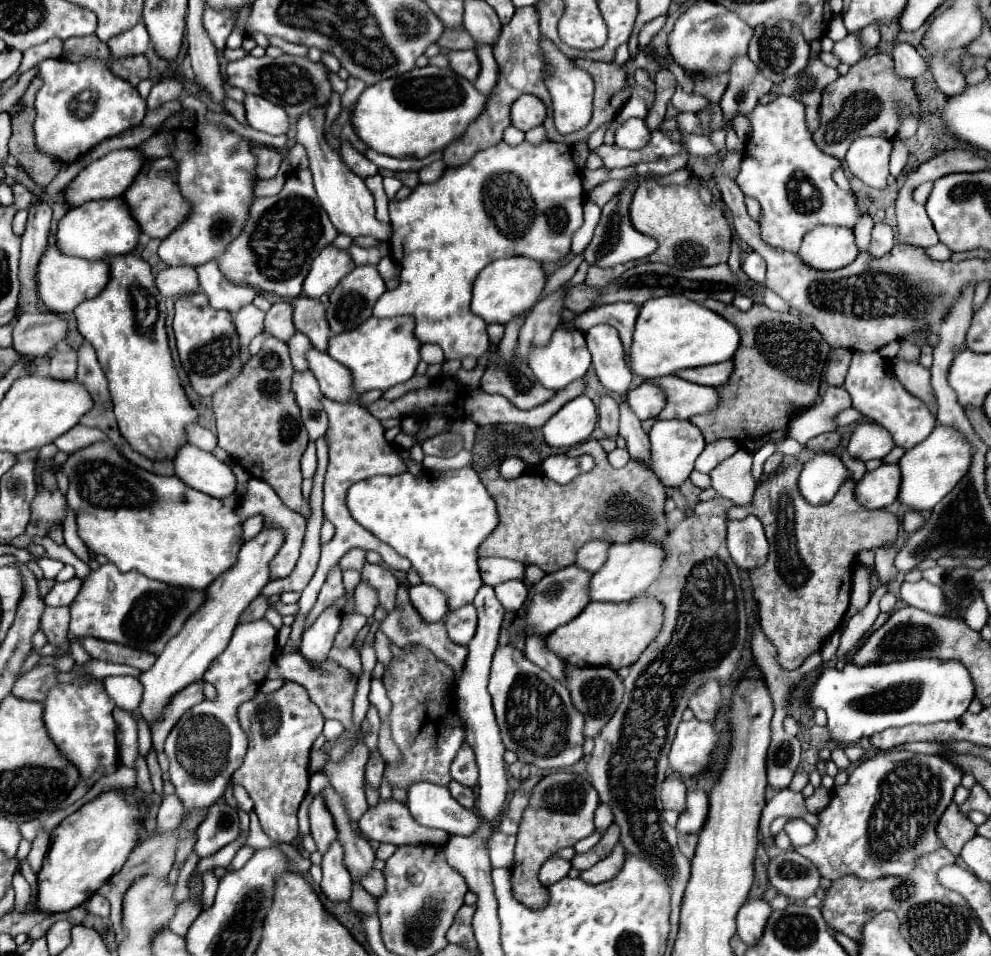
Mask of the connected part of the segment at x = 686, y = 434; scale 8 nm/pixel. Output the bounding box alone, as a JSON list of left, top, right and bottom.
[651,421,705,487]

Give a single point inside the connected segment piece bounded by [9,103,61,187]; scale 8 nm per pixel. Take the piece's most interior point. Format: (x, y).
(42, 169)

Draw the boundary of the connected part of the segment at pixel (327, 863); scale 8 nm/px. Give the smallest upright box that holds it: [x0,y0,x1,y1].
[321,841,351,901]

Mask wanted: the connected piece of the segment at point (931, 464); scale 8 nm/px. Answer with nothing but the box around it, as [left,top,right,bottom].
[899,423,973,511]

